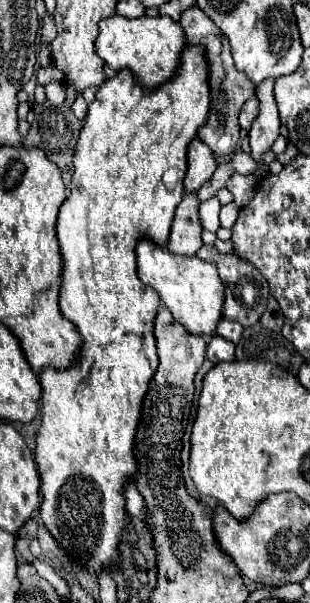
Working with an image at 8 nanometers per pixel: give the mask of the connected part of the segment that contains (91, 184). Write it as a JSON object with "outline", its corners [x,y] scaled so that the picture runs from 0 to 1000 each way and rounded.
{"outline":[[[600,76],[587,86],[587,106],[574,113],[574,123],[516,143],[510,149],[458,149],[419,116],[381,119],[368,129],[348,129],[310,153],[310,166],[284,176],[284,189],[271,196],[271,209],[258,216],[258,232],[239,255],[239,292],[226,308],[226,325],[194,345],[187,371],[181,371],[181,395],[194,405],[200,421],[200,454],[194,454],[194,517],[252,544],[271,570],[258,580],[258,597],[245,607],[219,614],[135,614],[129,617],[129,637],[135,637],[135,703],[116,723],[116,769],[135,793],[135,836],[129,836],[129,859],[161,882],[161,889],[194,902],[194,909],[232,925],[239,935],[265,939],[290,955],[316,959],[316,952],[342,945],[368,945],[387,935],[387,899],[394,886],[413,882],[413,852],[406,852],[406,826],[400,809],[426,796],[426,789],[445,783],[445,763],[432,760],[432,720],[445,716],[445,700],[458,697],[458,660],[471,657],[471,647],[484,647],[484,630],[497,627],[510,614],[510,580],[503,580],[503,561],[497,561],[497,527],[516,514],[516,494],[510,488],[465,474],[439,461],[439,408],[452,398],[484,398],[510,408],[535,408],[535,395],[548,388],[548,368],[561,365],[561,345],[574,345],[574,335],[587,335],[594,322],[594,289],[600,289],[600,249],[613,232],[632,226],[639,209],[665,202],[671,192],[671,172],[677,172],[677,153],[671,153],[671,126],[665,126],[665,100],[652,96],[645,76]]]}

